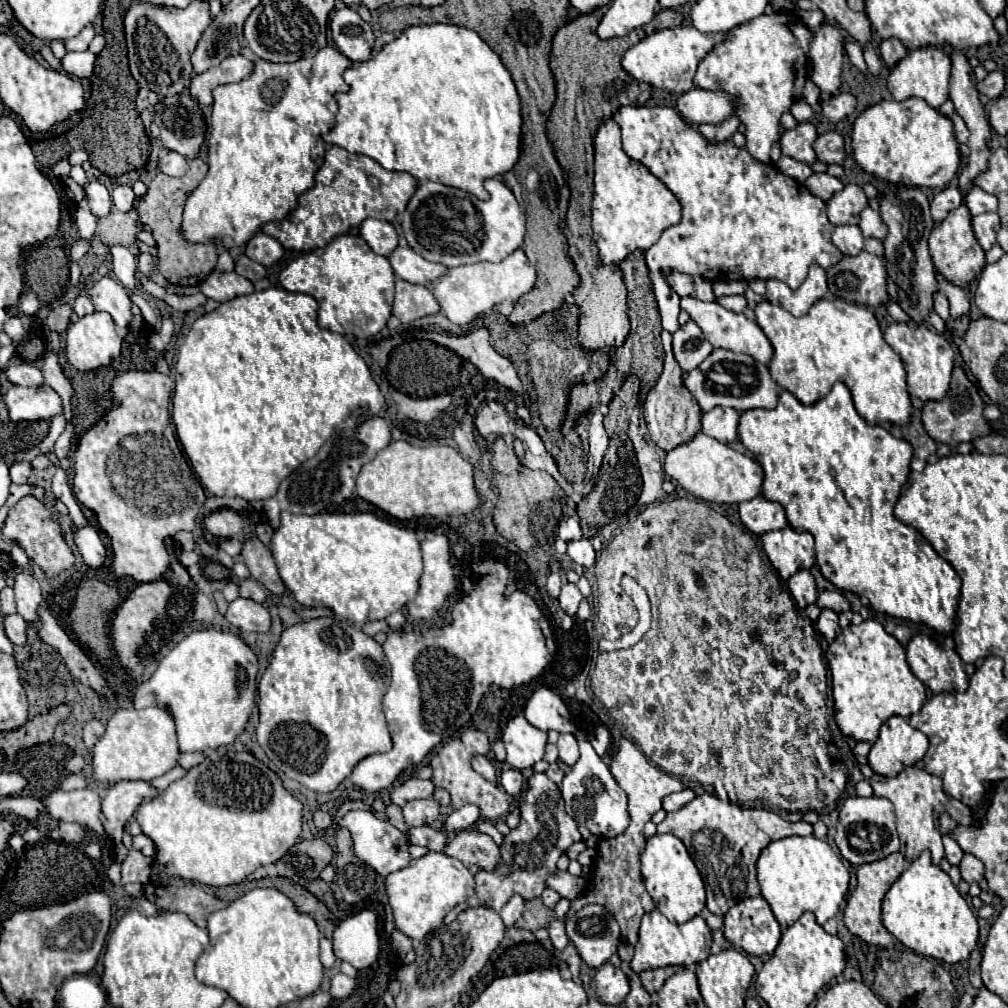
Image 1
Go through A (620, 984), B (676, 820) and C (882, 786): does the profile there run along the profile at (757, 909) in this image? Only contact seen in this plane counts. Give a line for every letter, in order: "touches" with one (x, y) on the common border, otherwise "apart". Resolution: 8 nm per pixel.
A: apart
B: touches (740, 901)
C: apart

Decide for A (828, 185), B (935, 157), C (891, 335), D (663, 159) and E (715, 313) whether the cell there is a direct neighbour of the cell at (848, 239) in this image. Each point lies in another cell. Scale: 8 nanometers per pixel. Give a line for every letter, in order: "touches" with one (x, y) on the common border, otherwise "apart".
A: apart
B: apart
C: apart
D: touches (834, 244)
E: apart

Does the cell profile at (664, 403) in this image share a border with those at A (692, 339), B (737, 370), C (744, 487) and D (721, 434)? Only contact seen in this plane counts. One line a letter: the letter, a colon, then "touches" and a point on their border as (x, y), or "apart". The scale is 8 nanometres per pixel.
A: touches (674, 356)
B: touches (691, 393)
C: touches (684, 443)
D: touches (701, 421)

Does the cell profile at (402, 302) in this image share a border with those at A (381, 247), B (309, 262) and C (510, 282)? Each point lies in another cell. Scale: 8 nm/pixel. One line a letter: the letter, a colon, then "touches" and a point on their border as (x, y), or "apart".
A: apart
B: touches (393, 295)
C: touches (435, 298)

